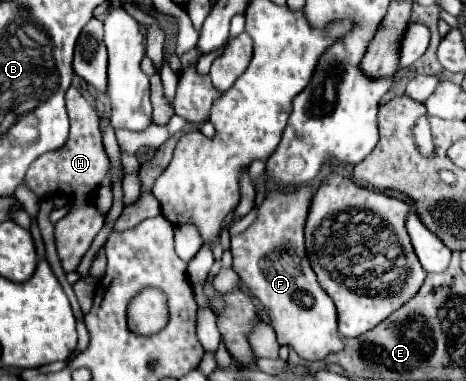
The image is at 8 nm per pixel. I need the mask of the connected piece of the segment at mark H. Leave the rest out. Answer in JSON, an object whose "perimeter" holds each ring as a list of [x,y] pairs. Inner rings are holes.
{"perimeter":[[[73,86],[67,90],[65,102],[67,102],[67,112],[71,120],[71,134],[67,142],[59,150],[51,150],[39,156],[39,160],[35,160],[31,168],[27,170],[25,178],[29,182],[29,188],[37,196],[43,198],[43,196],[53,196],[53,194],[63,194],[65,198],[73,202],[73,210],[54,224],[55,246],[61,266],[65,272],[73,272],[103,226],[103,216],[95,210],[93,196],[101,178],[105,176],[109,168],[109,158],[101,142],[99,114],[93,108],[93,104]]]}

